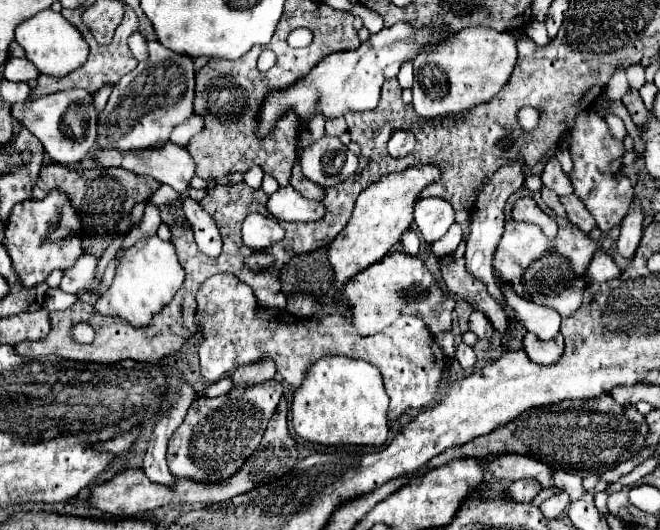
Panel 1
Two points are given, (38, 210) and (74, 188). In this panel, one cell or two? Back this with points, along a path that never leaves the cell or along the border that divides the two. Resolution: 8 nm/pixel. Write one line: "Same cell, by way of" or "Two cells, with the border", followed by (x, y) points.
Two cells, with the border (33, 200), (41, 201), (42, 199), (44, 199), (44, 197), (47, 197), (53, 190), (60, 190), (66, 193), (74, 209)

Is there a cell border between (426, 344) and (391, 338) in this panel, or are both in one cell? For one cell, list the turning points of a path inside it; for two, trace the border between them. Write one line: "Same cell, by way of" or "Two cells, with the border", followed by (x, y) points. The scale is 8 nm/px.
Same cell, by way of (409, 342)

